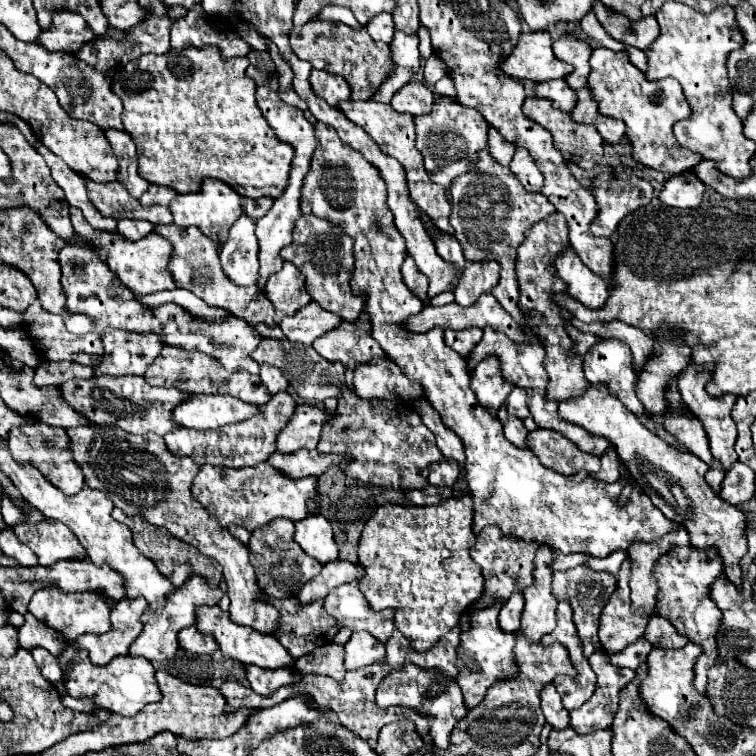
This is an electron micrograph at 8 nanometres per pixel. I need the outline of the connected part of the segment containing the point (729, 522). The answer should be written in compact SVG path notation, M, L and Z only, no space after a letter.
M590 384L584 394L564 400L558 404L558 416L566 422L578 424L592 434L600 434L608 438L620 460L626 460L626 466L636 480L636 484L650 496L652 504L664 512L666 518L686 526L690 532L690 544L694 548L718 548L722 562L726 566L726 576L740 586L740 560L748 552L746 550L746 516L732 504L726 504L718 498L704 480L708 470L706 462L690 452L680 452L670 446L662 438L658 438L652 430L648 430L638 416L626 410L618 396L612 396L606 384Z

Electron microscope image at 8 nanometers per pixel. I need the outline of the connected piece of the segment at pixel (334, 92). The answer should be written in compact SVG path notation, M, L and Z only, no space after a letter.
M312 70L310 84L314 94L318 98L324 98L334 108L338 108L342 100L350 100L350 86L342 76L332 76L322 70Z

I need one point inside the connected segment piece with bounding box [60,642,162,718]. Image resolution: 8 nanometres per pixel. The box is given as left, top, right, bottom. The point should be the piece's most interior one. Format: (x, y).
(126, 685)

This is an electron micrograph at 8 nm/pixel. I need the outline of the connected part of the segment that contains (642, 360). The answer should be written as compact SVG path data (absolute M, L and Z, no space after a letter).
M572 318L572 324L582 332L592 332L592 334L598 334L602 338L616 338L622 340L624 344L628 344L628 348L632 350L632 356L634 356L632 364L634 364L636 372L642 372L644 364L654 356L654 338L622 321L611 321L607 324L587 324Z

